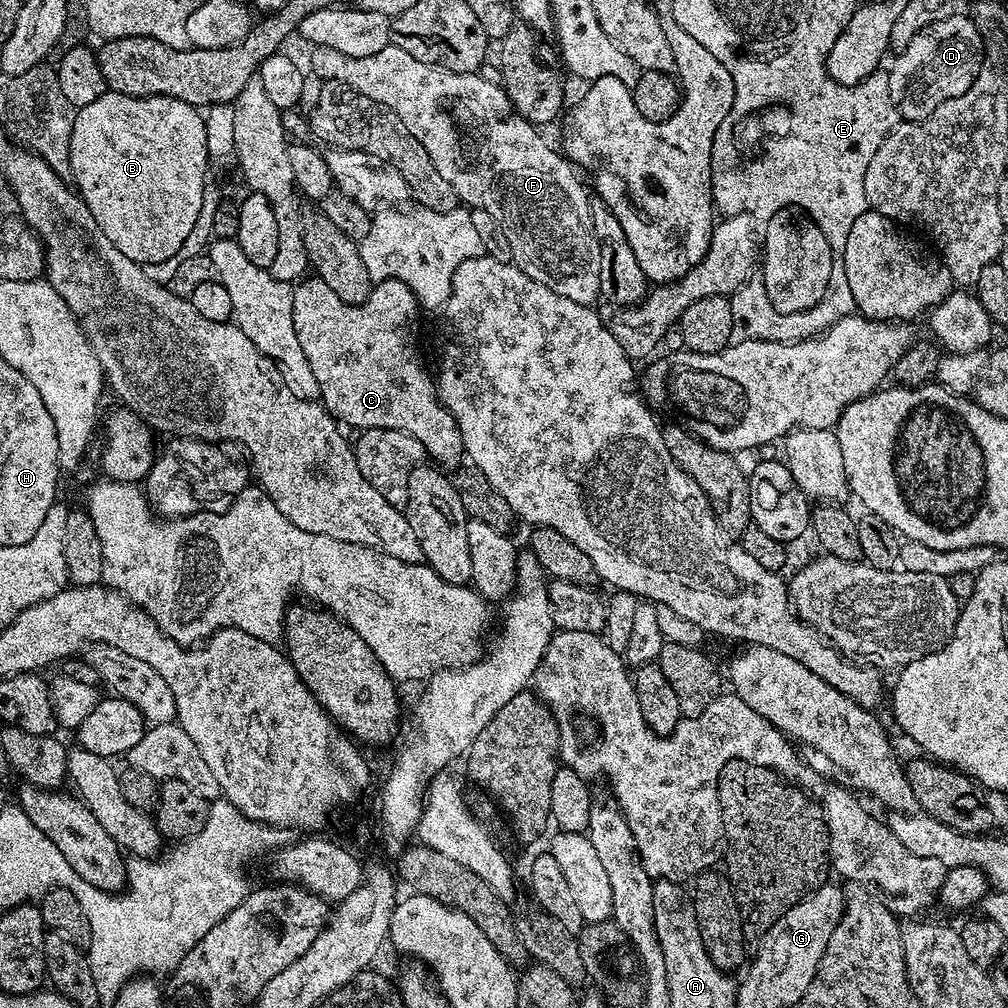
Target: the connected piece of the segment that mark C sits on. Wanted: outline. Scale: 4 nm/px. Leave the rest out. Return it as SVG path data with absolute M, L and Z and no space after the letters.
M301 279L292 290L294 334L298 334L298 343L302 346L302 354L306 354L306 362L310 362L310 370L314 370L314 378L318 378L319 399L324 409L332 414L333 420L344 426L349 424L355 430L389 428L410 434L422 442L425 453L431 459L433 456L441 469L459 469L466 453L454 418L440 414L436 424L431 424L436 408L438 412L438 393L433 377L424 373L424 364L416 349L418 305L415 294L401 281L383 280L373 287L368 300L361 305L347 305L322 280L308 279Z

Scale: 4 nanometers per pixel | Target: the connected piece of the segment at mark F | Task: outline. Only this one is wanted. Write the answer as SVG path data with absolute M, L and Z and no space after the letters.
M394 43L388 44L372 57L343 56L338 50L317 46L313 47L311 51L313 51L312 64L310 64L311 72L318 74L319 78L322 78L326 82L339 81L354 91L361 92L367 98L376 102L381 109L387 110L392 116L394 114L400 119L400 124L404 127L401 129L407 135L413 136L422 146L422 150L426 150L430 162L434 162L434 170L438 170L438 174L442 174L442 178L446 178L446 182L450 182L450 186L456 191L456 199L461 205L467 206L472 210L477 210L476 208L484 208L487 204L500 204L500 232L504 235L505 242L508 243L509 254L507 253L507 255L510 257L511 263L515 264L517 268L521 268L530 278L534 278L534 282L538 282L542 286L554 290L554 294L558 294L562 298L570 298L570 302L592 306L597 303L595 300L599 301L601 299L600 241L597 240L592 229L592 219L590 218L590 208L588 206L590 194L587 194L579 178L576 177L578 175L577 169L557 149L556 153L540 137L541 129L537 125L531 124L529 120L522 118L516 113L515 108L513 108L510 102L510 98L495 79L492 79L493 81L487 80L486 77L480 76L481 74L477 74L476 72L451 72L449 68L437 68L434 64L418 62L414 58L410 58L410 54L406 54L406 50L402 50Z

